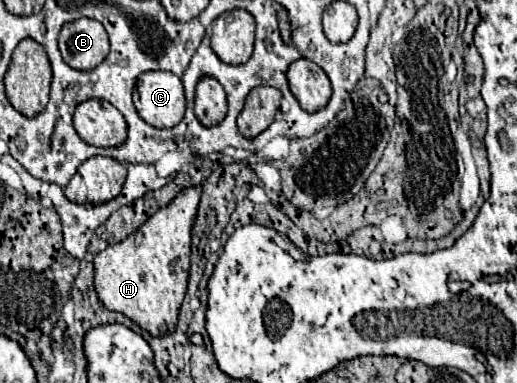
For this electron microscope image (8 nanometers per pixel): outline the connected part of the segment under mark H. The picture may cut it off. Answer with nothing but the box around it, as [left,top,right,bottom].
[93,186,201,336]

